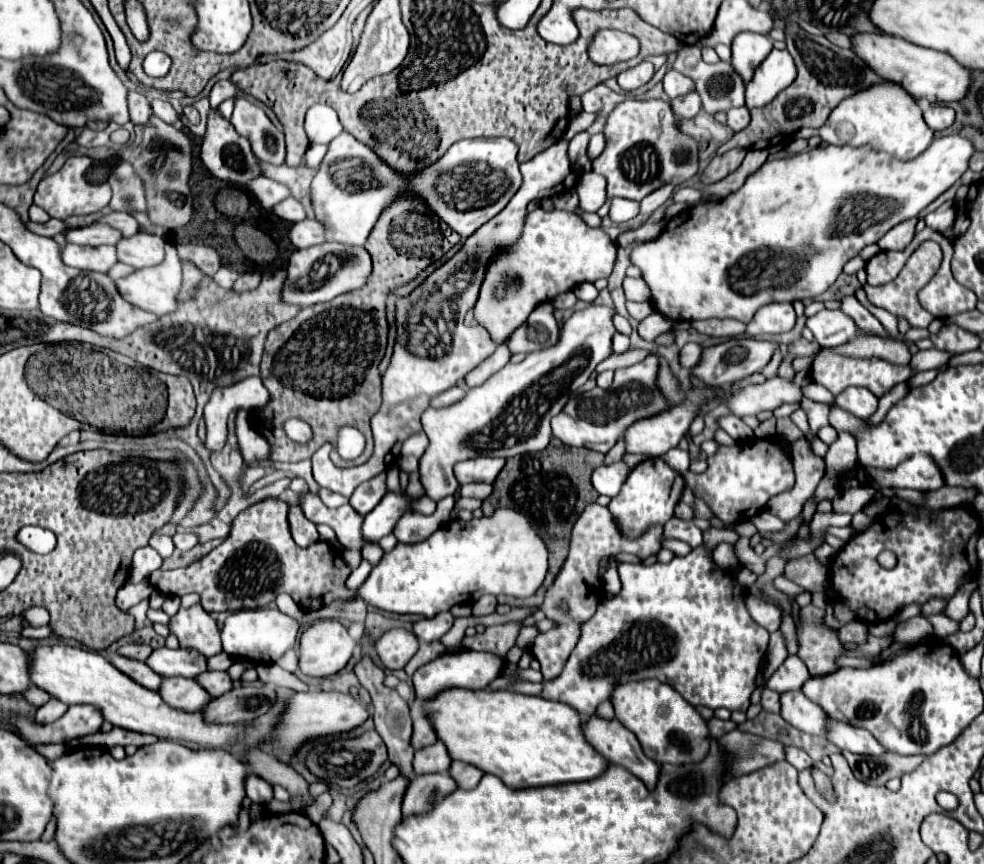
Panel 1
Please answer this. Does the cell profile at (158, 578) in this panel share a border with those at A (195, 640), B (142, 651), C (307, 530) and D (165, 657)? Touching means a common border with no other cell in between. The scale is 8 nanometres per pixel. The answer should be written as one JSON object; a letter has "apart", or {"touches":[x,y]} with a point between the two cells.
{"A":{"touches":[204,608]},"B":"apart","C":{"touches":[291,533]},"D":"apart"}

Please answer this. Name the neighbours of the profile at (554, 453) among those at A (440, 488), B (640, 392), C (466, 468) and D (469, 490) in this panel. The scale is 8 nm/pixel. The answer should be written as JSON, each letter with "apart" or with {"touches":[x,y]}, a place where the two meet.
{"A":{"touches":[531,452]},"B":{"touches":[578,447]},"C":{"touches":[499,471]},"D":{"touches":[490,493]}}

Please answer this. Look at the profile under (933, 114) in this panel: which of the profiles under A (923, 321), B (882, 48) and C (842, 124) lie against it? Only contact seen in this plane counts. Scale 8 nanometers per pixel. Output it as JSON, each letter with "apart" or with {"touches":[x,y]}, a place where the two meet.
{"A":"apart","B":{"touches":[940,102]},"C":{"touches":[927,123]}}

